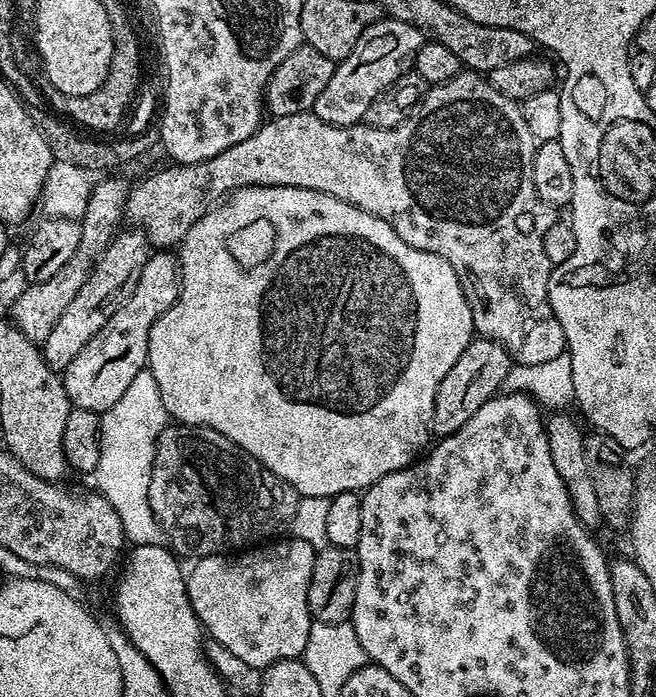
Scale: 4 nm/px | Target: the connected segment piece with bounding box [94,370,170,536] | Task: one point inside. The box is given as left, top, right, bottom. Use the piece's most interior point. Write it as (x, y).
(129, 430)

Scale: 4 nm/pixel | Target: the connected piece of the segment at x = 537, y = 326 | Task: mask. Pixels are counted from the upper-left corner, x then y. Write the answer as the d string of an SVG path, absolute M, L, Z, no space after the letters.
M462 70L446 82L431 85L428 93L420 99L419 106L412 111L412 115L393 128L375 128L363 122L350 126L334 126L330 122L322 122L322 118L318 118L313 111L265 119L259 130L250 134L250 138L238 142L238 146L230 146L230 150L222 150L222 154L218 154L214 158L206 158L206 162L173 163L168 166L172 168L164 168L161 172L146 177L137 188L133 187L129 191L128 201L124 203L124 216L129 225L139 226L148 233L148 242L153 249L172 250L184 239L190 226L194 226L194 222L198 222L198 218L205 216L211 208L216 207L229 194L237 192L239 188L294 186L330 194L342 202L350 202L350 206L358 206L362 210L366 210L366 214L374 214L374 218L382 218L382 222L386 222L394 230L394 234L398 234L398 238L402 238L402 242L406 242L418 250L438 254L438 258L446 258L446 262L450 262L450 266L454 266L464 296L472 308L473 329L483 339L498 341L516 364L541 364L550 362L550 358L565 355L566 345L562 326L548 301L548 283L554 266L550 262L550 258L546 258L546 250L542 250L542 242L546 238L546 230L550 230L550 226L554 226L558 212L551 204L542 202L538 198L538 190L534 190L532 163L537 143L534 134L530 134L530 126L526 126L526 118L522 118L522 110L517 101L506 98L506 94L502 94L488 81L487 75L471 70Z

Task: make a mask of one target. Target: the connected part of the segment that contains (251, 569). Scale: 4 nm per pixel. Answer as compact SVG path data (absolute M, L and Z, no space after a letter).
M284 539L252 546L239 554L199 557L186 576L188 597L201 629L206 630L207 635L209 632L213 641L233 651L235 657L261 670L272 665L273 660L297 659L304 651L304 637L310 634L313 622L306 610L306 589L310 586L314 549L301 540Z

